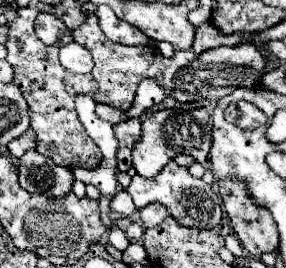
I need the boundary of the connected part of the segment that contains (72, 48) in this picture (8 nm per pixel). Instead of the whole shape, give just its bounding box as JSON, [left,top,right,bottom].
[60,41,94,73]

